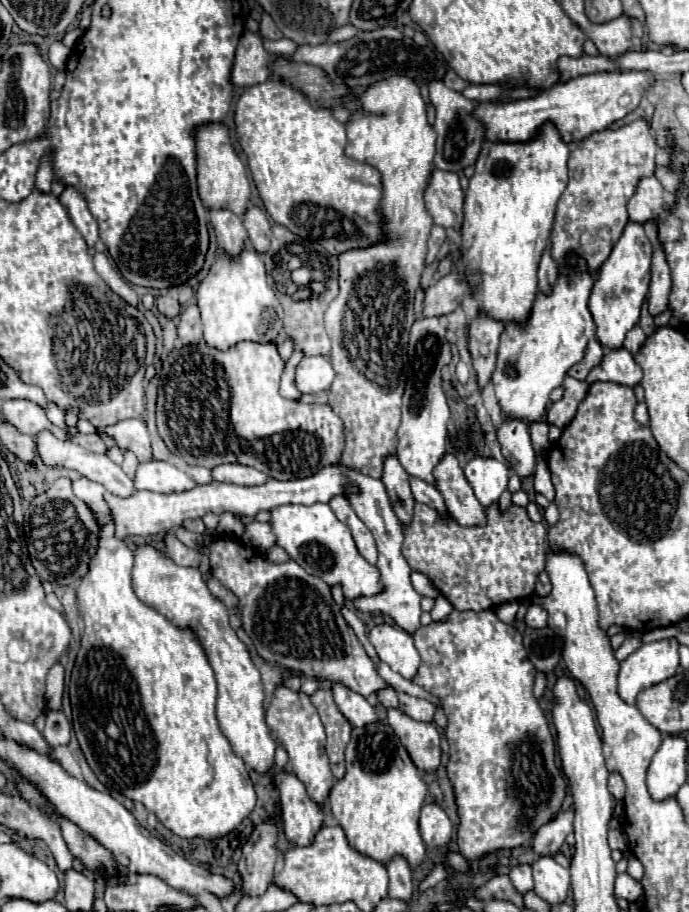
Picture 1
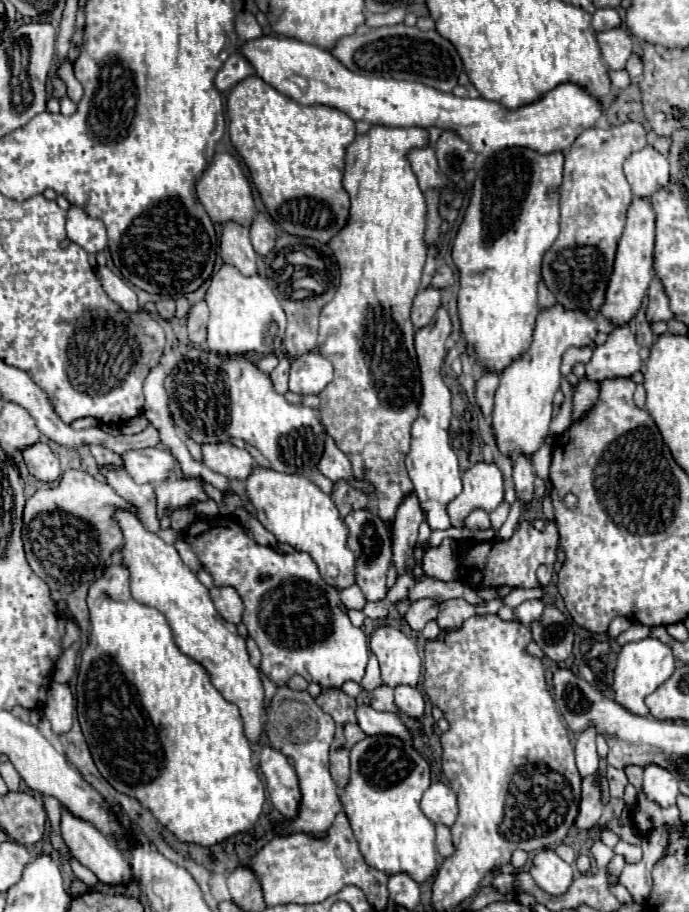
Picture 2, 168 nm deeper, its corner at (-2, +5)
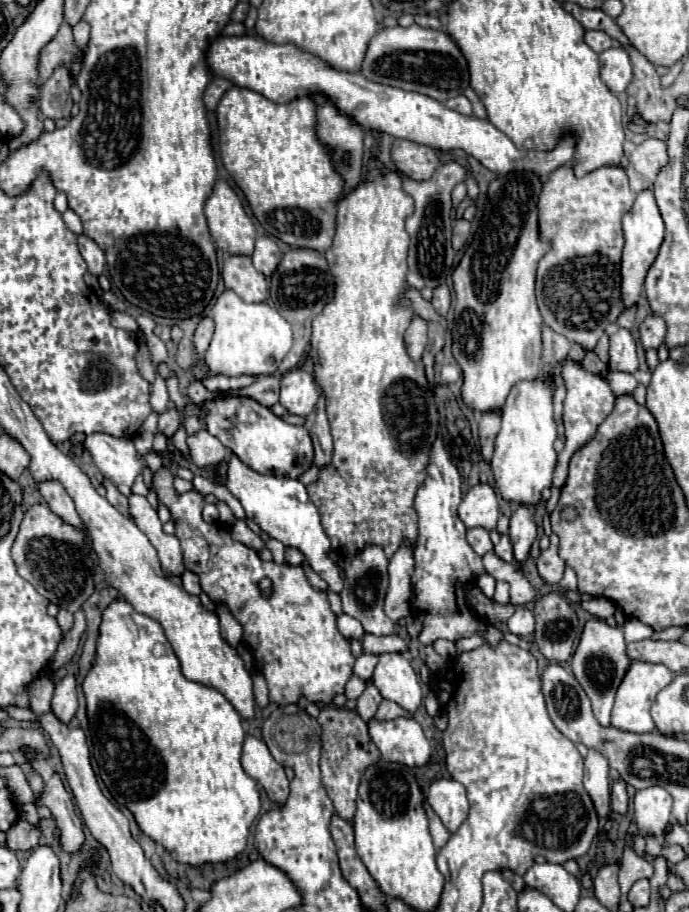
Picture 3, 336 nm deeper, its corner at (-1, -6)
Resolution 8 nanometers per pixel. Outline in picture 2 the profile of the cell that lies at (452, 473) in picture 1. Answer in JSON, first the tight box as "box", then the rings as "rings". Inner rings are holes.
{"box":[464,509,490,531],"rings":[[[474,509],[466,521],[464,521],[464,527],[470,529],[470,531],[478,531],[478,529],[488,529],[490,527],[490,519],[488,519],[488,513],[486,511],[480,511],[480,509]]]}

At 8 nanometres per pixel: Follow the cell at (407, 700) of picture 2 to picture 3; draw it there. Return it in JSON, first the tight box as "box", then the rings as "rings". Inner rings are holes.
{"box":[375,700,409,720],"rings":[[[383,700],[379,704],[379,710],[375,712],[375,720],[393,720],[399,716],[409,716],[409,714],[401,706],[397,706],[395,702],[389,702],[389,700]]]}

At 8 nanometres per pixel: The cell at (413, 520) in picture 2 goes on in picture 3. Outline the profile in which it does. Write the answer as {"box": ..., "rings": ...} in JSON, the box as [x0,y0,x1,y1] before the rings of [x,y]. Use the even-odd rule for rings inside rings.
{"box":[385,546,415,622],"rings":[[[401,546],[389,562],[389,588],[385,596],[385,614],[397,622],[411,614],[411,574],[415,568],[413,552]]]}

